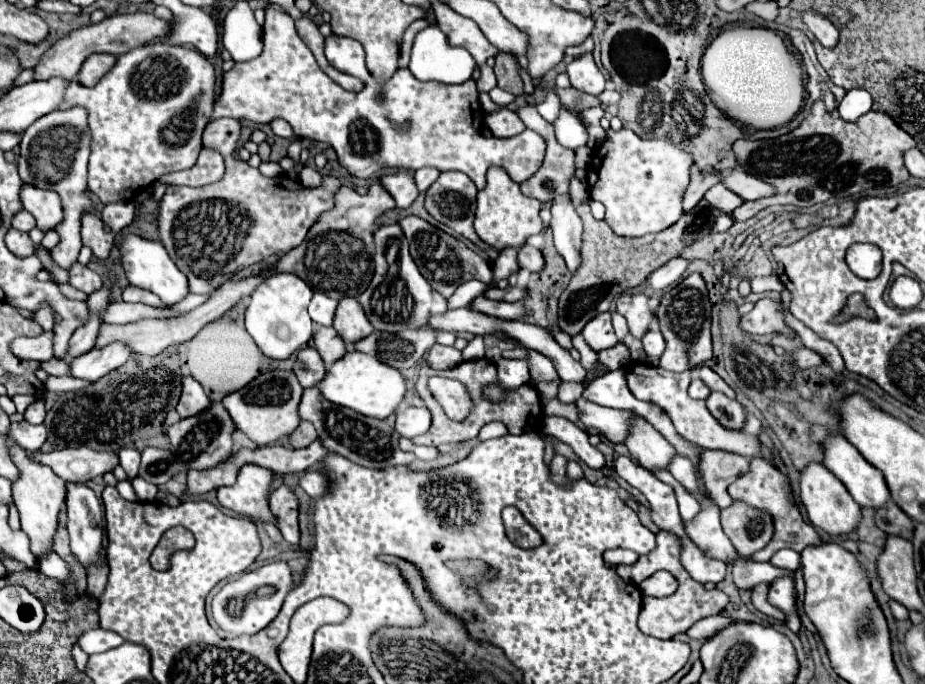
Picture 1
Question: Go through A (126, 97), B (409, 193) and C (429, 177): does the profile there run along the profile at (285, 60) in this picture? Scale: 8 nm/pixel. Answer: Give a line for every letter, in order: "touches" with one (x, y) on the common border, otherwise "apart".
A: touches (213, 108)
B: touches (394, 170)
C: touches (428, 166)

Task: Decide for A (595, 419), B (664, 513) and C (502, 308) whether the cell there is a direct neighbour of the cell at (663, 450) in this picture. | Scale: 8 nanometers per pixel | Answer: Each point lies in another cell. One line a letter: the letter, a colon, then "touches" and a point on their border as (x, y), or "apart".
A: touches (630, 430)
B: touches (640, 465)
C: apart

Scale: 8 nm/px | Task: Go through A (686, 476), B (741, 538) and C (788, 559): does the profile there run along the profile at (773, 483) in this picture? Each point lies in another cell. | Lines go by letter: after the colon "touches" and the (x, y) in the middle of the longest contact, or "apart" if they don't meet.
A: apart
B: touches (767, 512)
C: touches (782, 548)

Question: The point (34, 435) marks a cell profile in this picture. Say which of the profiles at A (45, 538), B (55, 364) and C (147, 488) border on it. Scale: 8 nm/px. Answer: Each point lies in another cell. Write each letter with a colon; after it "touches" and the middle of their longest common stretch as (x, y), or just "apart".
A: touches (18, 445)
B: apart
C: apart

